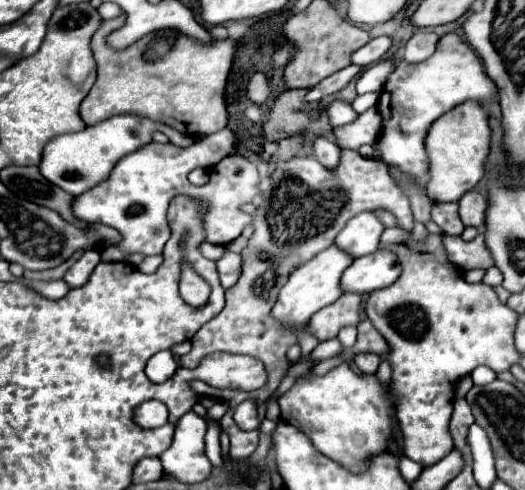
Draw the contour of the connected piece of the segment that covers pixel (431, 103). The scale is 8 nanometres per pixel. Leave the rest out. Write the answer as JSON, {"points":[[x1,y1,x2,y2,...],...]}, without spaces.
{"points":[[447,33,439,39,437,51,423,63,407,63,403,57,393,59,393,71,385,81,383,93,377,103,381,115,381,135,377,147,381,161,397,167,401,173,427,185,429,181,429,157,425,151,425,135,429,127,447,111,461,105,463,101,477,99,489,103,497,91,493,81,485,75,483,63,477,53,463,43,457,33]]}

